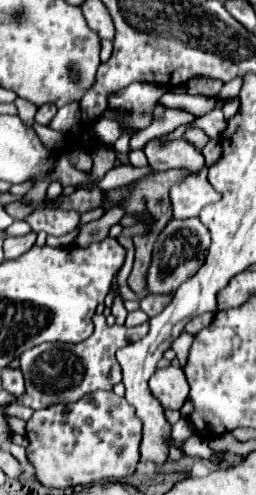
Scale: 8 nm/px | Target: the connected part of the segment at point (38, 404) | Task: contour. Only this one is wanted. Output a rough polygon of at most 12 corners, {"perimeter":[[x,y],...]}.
{"perimeter":[[148,324],[108,326],[78,344],[46,342],[20,356],[30,408],[78,402],[122,382],[116,350]]}

